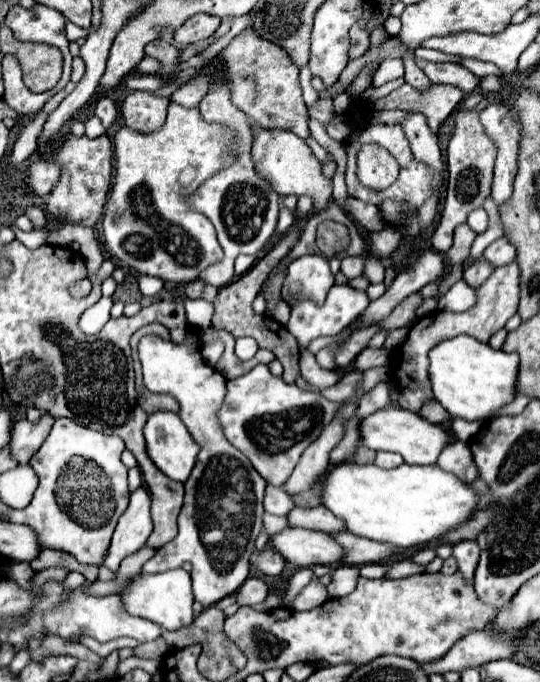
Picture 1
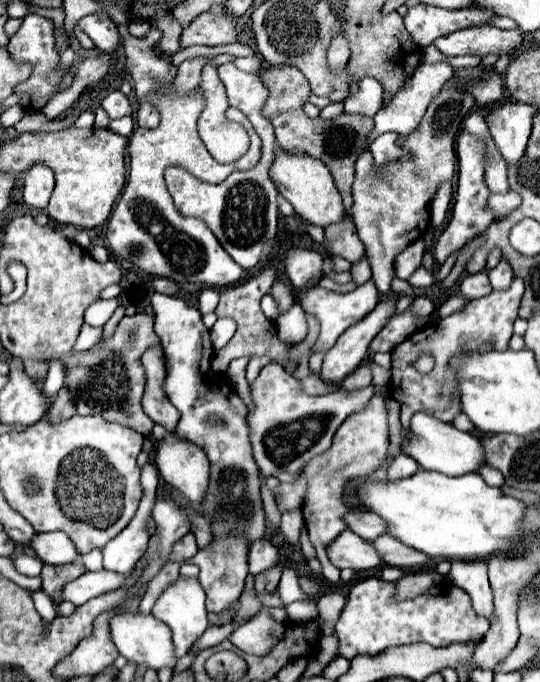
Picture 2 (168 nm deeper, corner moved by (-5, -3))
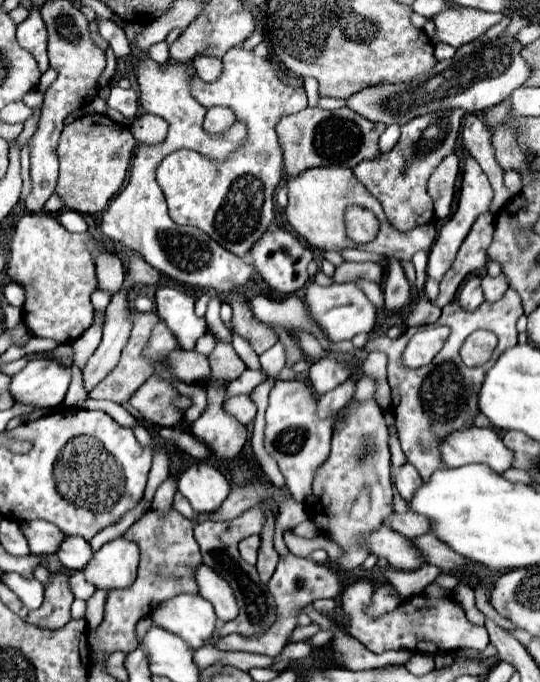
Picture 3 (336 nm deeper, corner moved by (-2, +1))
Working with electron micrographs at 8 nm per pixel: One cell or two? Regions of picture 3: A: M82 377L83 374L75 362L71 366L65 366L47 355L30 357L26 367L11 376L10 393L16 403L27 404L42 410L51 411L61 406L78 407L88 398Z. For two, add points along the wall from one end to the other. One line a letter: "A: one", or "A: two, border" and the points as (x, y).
A: two, border (70, 366), (70, 382), (66, 387), (62, 405)

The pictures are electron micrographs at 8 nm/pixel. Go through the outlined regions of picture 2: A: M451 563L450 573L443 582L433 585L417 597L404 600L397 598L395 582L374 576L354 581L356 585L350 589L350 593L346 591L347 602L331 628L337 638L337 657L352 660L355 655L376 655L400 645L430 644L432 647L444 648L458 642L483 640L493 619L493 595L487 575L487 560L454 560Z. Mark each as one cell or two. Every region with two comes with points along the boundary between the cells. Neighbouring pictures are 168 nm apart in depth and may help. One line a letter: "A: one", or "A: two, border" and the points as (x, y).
A: two, border (445, 579), (459, 586), (469, 597), (471, 606), (489, 621)

